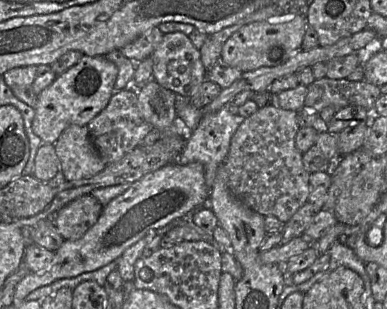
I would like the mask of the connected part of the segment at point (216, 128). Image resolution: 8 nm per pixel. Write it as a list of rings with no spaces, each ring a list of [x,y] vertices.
[[[226,107],[204,114],[198,126],[188,132],[186,145],[175,162],[181,165],[200,162],[211,192],[218,167],[228,154],[231,138],[244,119],[240,114],[230,113]]]

